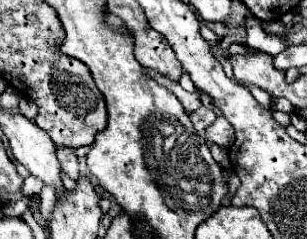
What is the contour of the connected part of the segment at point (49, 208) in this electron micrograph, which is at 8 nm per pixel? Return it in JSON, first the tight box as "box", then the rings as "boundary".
{"box":[40,187,56,221],"boundary":[[[44,187],[40,191],[40,213],[46,221],[50,221],[54,207],[56,207],[56,193],[52,187]]]}

